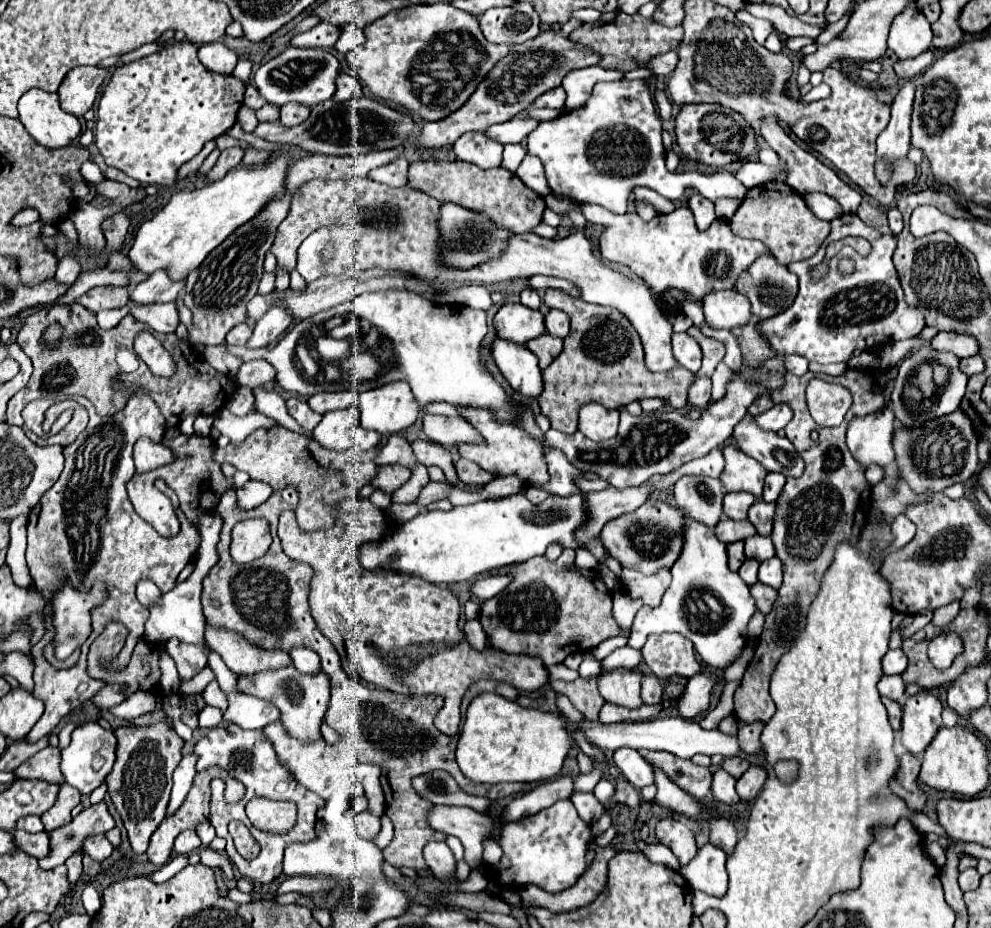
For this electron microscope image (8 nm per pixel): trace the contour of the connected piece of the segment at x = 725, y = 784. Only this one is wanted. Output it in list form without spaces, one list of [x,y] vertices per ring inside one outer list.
[[[719,768],[719,770],[715,772],[715,776],[713,776],[713,798],[715,798],[717,802],[729,804],[729,806],[741,802],[739,794],[737,794],[737,790],[735,790],[735,782],[737,782],[737,780],[735,780],[729,772],[725,772],[723,768]]]

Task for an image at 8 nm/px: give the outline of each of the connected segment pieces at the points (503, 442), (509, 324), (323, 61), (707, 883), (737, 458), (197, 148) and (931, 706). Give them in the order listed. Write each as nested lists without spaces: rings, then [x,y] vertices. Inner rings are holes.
[[[455,406],[455,408],[485,438],[485,444],[481,444],[481,446],[477,446],[477,444],[457,446],[461,458],[477,462],[481,468],[495,472],[499,476],[515,474],[523,480],[525,486],[537,486],[537,484],[545,484],[549,480],[547,464],[543,458],[543,448],[533,436],[527,436],[523,432],[523,428],[515,428],[515,424],[499,424],[499,420],[495,420],[495,416],[491,416],[491,412],[487,412],[487,408],[459,408],[459,406]]]
[[[509,302],[499,308],[495,314],[495,330],[499,338],[527,344],[527,340],[539,338],[539,334],[545,334],[545,322],[543,314],[539,310],[531,310],[523,306],[521,302]]]
[[[287,48],[283,54],[265,62],[255,72],[255,84],[269,104],[285,106],[289,102],[299,102],[305,106],[315,106],[323,100],[329,100],[335,94],[337,74],[339,62],[331,52],[319,48]],[[295,80],[299,82],[295,84]]]
[[[705,844],[689,864],[679,868],[679,872],[693,890],[701,890],[711,896],[723,896],[727,892],[725,860],[727,854],[721,848]]]
[[[725,446],[723,456],[725,470],[721,474],[721,482],[727,488],[727,492],[749,492],[761,498],[767,470],[755,458],[749,458],[735,446]]]
[[[181,40],[159,52],[119,66],[97,102],[95,144],[105,164],[119,168],[143,186],[175,186],[177,170],[201,152],[205,142],[225,134],[237,120],[245,82],[215,74],[197,58],[197,44]]]
[[[927,690],[909,696],[903,706],[903,728],[901,728],[901,742],[907,752],[919,756],[935,738],[937,730],[941,728],[941,712],[943,704],[937,696],[929,694]]]

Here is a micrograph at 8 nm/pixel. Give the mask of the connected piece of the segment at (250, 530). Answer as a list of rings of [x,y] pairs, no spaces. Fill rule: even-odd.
[[[241,520],[231,532],[230,554],[236,564],[246,564],[265,556],[271,546],[267,520]]]

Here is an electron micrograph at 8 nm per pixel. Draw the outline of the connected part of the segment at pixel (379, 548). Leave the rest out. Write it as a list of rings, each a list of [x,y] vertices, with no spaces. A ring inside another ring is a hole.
[[[575,492],[575,496],[549,496],[545,502],[533,506],[525,496],[521,494],[513,494],[501,500],[483,500],[483,502],[475,502],[469,506],[459,506],[453,508],[449,512],[443,510],[435,510],[435,512],[421,512],[417,514],[413,520],[405,522],[403,526],[399,526],[393,534],[389,534],[385,540],[379,542],[369,542],[361,546],[359,558],[361,564],[367,570],[375,570],[375,568],[391,568],[391,570],[399,570],[411,576],[419,576],[431,584],[455,584],[455,582],[465,582],[471,580],[477,574],[489,572],[489,570],[497,570],[503,566],[511,566],[511,564],[523,564],[535,556],[543,556],[549,544],[559,544],[561,548],[571,548],[571,550],[579,550],[585,548],[589,550],[598,562],[598,573],[603,578],[609,590],[615,590],[620,587],[620,579],[607,566],[607,558],[609,552],[601,542],[601,536],[591,538],[589,542],[581,544],[575,536],[575,532],[589,520],[587,508],[585,508],[585,494],[583,492]]]

